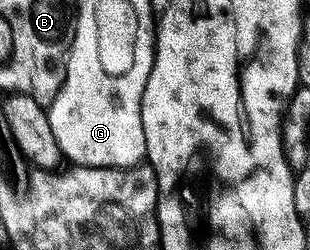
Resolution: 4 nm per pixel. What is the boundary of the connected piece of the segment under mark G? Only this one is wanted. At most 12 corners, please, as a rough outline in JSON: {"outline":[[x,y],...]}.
{"outline":[[153,17],[142,56],[115,81],[95,59],[48,105],[71,165],[130,168],[146,160],[142,95],[154,65]]}

